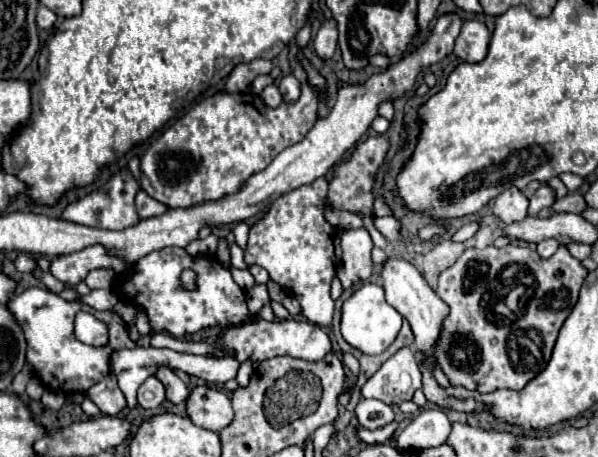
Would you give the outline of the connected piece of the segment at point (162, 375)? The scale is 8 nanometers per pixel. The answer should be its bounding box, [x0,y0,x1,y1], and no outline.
[154,366,188,404]

